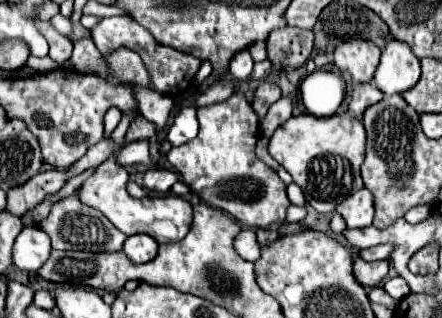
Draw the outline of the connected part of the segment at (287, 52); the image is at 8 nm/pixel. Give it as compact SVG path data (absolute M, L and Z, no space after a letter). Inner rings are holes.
M301 28L273 30L267 40L267 58L273 64L273 74L301 68L313 50L313 32Z

